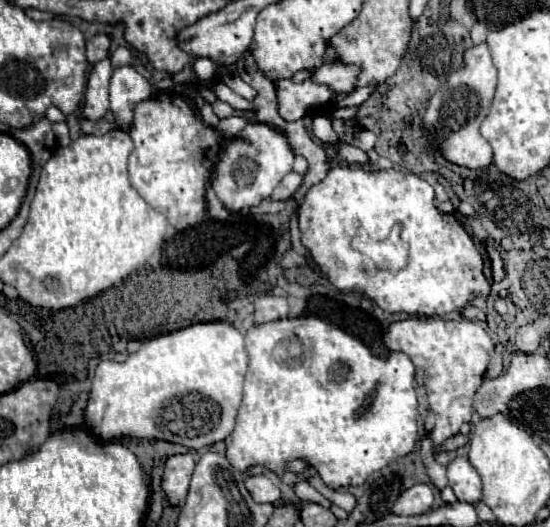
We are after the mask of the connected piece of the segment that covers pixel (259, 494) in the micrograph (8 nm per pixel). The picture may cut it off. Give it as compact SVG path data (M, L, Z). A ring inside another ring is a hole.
M250 475L246 477L246 489L250 491L256 503L278 503L280 489L266 475Z

